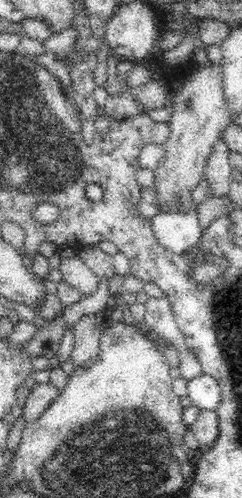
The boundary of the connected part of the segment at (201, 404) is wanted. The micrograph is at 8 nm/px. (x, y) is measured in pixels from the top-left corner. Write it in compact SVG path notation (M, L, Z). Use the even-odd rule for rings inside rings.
M202 373L187 384L187 396L200 410L215 411L222 401L221 393L219 382L208 374Z

